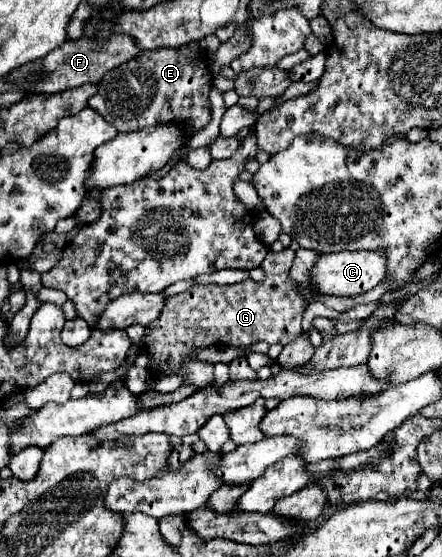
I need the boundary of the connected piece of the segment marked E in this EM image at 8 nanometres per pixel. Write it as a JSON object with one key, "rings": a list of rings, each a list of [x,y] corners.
{"rings":[[[189,43],[179,49],[153,49],[149,53],[141,53],[107,73],[99,81],[99,93],[89,99],[89,107],[115,125],[117,131],[139,131],[173,119],[195,121],[189,127],[191,131],[197,131],[207,125],[209,89],[211,73],[207,71],[203,53],[197,43]]]}

